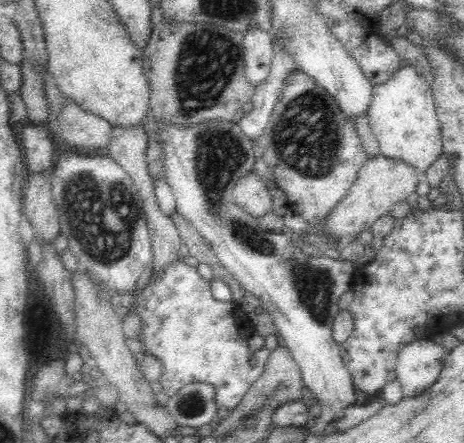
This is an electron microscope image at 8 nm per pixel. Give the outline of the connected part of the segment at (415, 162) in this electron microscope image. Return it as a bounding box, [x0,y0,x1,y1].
[366,64,443,174]

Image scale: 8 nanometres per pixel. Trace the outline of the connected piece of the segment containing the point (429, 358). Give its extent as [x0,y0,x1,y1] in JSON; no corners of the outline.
[395,338,447,396]

